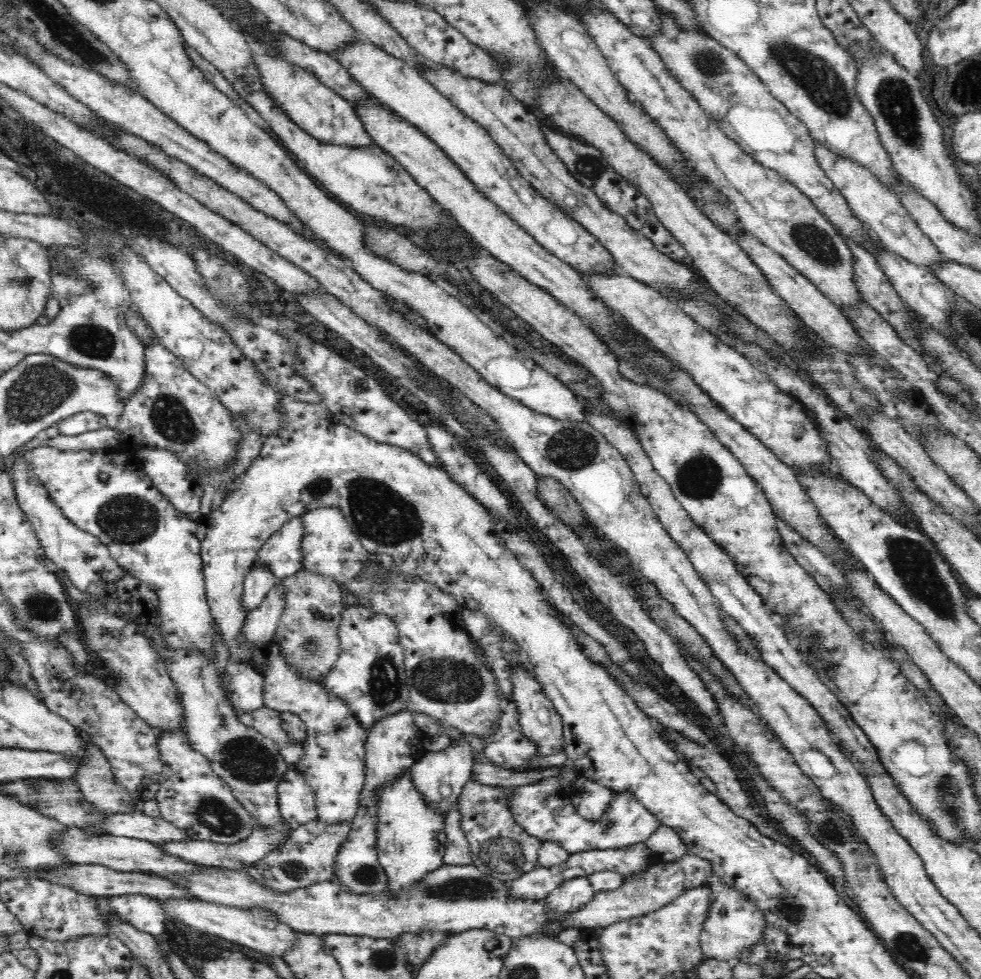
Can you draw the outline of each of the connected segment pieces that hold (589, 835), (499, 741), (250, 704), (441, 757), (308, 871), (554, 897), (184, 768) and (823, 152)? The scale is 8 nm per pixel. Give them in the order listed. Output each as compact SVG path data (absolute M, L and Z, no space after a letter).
M566 759L558 774L548 776L538 783L518 787L511 797L511 814L516 823L528 834L540 840L553 840L570 854L586 852L587 850L606 850L626 847L636 843L646 843L651 834L662 824L650 810L640 804L636 797L625 791L614 793L604 815L596 820L580 817L573 808L571 798L567 798L568 786L578 776L574 761Z
M512 700L503 708L498 730L486 736L483 741L482 753L493 766L514 773L548 770L548 767L531 767L534 758L544 757L544 755L540 755L542 751L538 751L537 744L522 732L517 718L517 708Z
M228 663L225 668L229 678L228 688L231 702L240 710L258 710L265 705L263 696L263 676L248 665Z
M465 735L458 739L450 739L445 750L440 752L428 751L423 758L420 758L420 761L411 769L412 783L424 793L429 804L439 808L439 810L444 810L444 815L448 815L452 804L456 804L459 800L466 782L471 778L475 758L475 751L465 739Z
M314 820L297 829L281 844L280 848L269 852L262 860L247 866L244 871L265 890L273 894L288 894L313 884L329 881L337 873L337 854L340 847L352 833L352 823L327 824Z
M589 877L570 878L552 890L547 897L549 912L557 918L564 918L578 906L588 903L595 896Z
M153 728L163 763L157 796L161 818L185 831L191 840L207 840L230 846L245 840L253 832L254 819L231 789L213 772L204 754L190 746L182 728Z
M818 144L815 145L815 157L831 178L834 186L843 194L856 218L859 218L872 232L876 233L878 240L886 249L916 266L926 267L933 273L936 267L945 263L946 258L936 248L932 239L922 232L918 223L902 204L901 198L886 185L882 185L868 169Z

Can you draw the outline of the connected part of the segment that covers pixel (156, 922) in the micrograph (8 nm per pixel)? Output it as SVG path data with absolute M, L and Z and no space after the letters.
M140 894L121 895L113 898L113 912L117 912L126 922L152 936L166 932L167 916L163 904L153 897Z

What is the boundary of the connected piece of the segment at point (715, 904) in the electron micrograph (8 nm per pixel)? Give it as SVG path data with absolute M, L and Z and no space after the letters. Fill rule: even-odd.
M716 876L708 877L705 886L712 891L712 902L701 932L699 942L701 949L708 959L715 958L733 962L742 950L746 950L746 948L754 946L758 940L762 940L766 919L756 909L754 902L741 896L740 892L721 884L720 879Z

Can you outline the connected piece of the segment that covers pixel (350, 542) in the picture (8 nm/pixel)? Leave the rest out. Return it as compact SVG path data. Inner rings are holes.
M320 506L312 508L303 515L305 526L302 548L306 570L327 574L332 577L343 590L349 582L366 566L370 553L363 547L360 539L350 528L344 513L336 506Z

